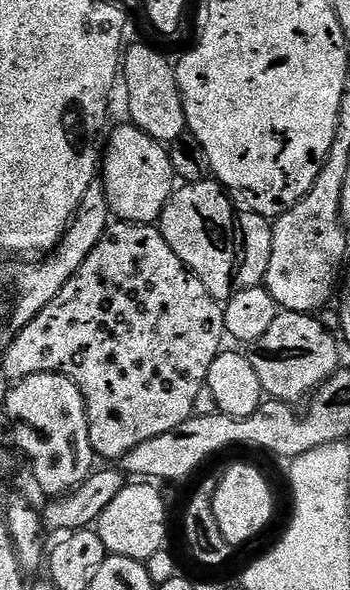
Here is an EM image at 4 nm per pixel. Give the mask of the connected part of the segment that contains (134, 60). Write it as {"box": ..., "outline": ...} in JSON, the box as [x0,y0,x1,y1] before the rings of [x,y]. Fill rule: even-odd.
{"box":[123,45,186,143],"outline":[[[133,45],[123,53],[123,85],[124,81],[125,97],[129,100],[128,120],[132,124],[162,143],[172,143],[186,136],[183,99],[172,60],[169,62],[149,45]]]}

